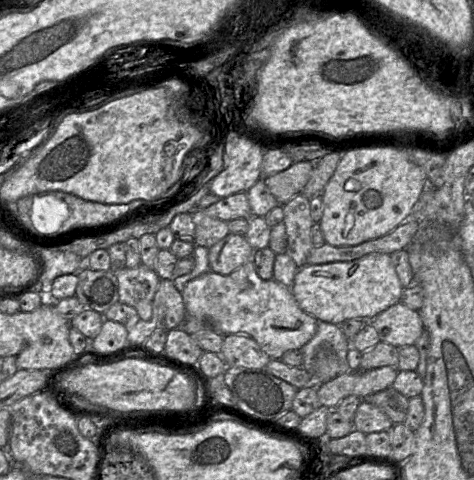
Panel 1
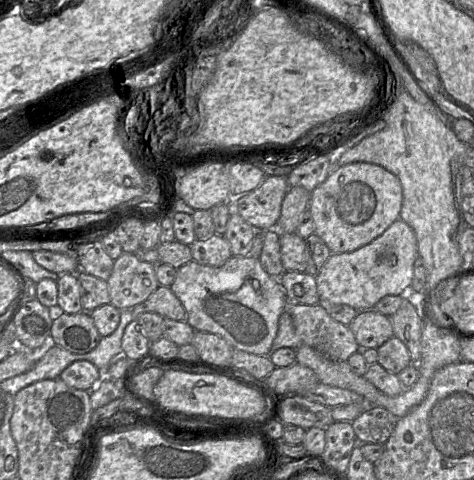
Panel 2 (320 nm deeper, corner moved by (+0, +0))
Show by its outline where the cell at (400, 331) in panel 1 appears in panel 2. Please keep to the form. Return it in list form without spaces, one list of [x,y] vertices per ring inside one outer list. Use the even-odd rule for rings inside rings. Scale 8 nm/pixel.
[[[371,309],[358,311],[357,316],[349,324],[361,349],[378,349],[393,337],[390,317]]]

